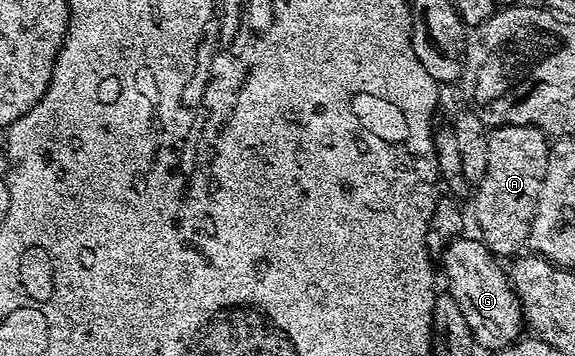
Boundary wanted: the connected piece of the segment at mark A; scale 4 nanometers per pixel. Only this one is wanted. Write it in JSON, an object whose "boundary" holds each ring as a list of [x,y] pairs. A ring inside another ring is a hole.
{"boundary":[[[497,125],[489,132],[486,147],[486,175],[475,182],[472,213],[483,241],[497,259],[515,258],[528,244],[530,223],[534,223],[534,207],[538,207],[538,191],[546,175],[550,148],[549,138],[536,125]]]}

